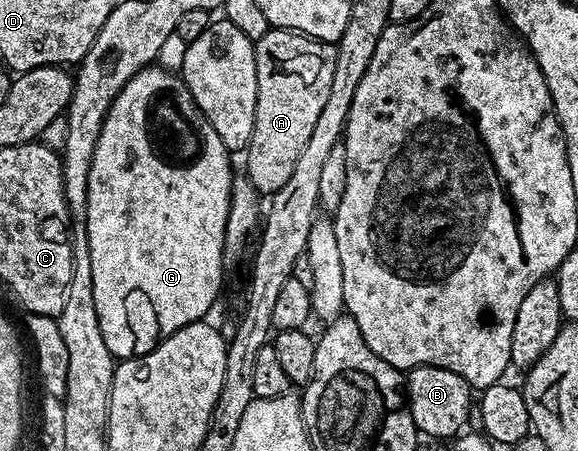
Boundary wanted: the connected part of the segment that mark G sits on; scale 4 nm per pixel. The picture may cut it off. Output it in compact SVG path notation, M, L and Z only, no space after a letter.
M147 67L142 69L122 88L120 95L116 95L116 99L110 104L110 110L106 113L106 118L100 131L100 139L96 143L96 151L92 155L92 167L88 171L86 230L88 231L88 251L92 259L92 295L96 299L96 315L100 319L100 335L104 335L104 343L108 343L108 351L116 359L142 357L146 353L150 353L165 337L170 337L176 331L183 329L184 326L191 325L193 321L203 320L207 316L206 312L213 307L214 300L217 299L218 292L222 289L222 260L227 260L228 257L226 252L226 228L228 227L228 215L230 214L230 192L234 190L234 179L236 176L235 170L230 170L230 157L232 157L231 150L224 147L224 143L220 139L220 135L216 135L212 123L208 123L208 119L202 114L200 107L196 107L196 103L188 91L188 87L182 82L182 78L177 72L161 67Z

